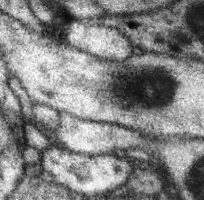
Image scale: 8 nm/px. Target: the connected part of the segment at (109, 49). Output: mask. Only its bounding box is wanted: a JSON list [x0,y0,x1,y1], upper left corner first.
[65,19,137,61]

